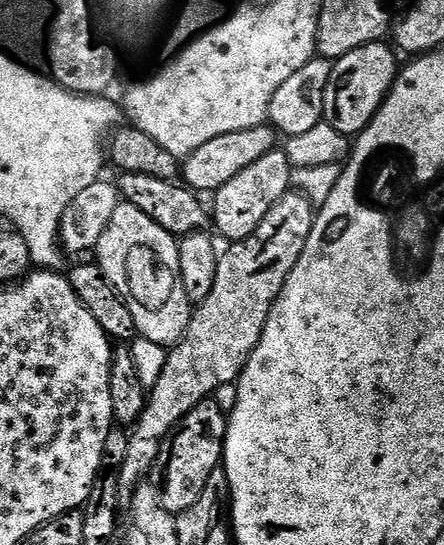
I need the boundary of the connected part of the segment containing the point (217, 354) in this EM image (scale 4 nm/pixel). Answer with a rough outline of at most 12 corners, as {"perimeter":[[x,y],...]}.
{"perimeter":[[284,193],[219,255],[147,391],[121,495],[198,403],[239,379],[308,239]]}

